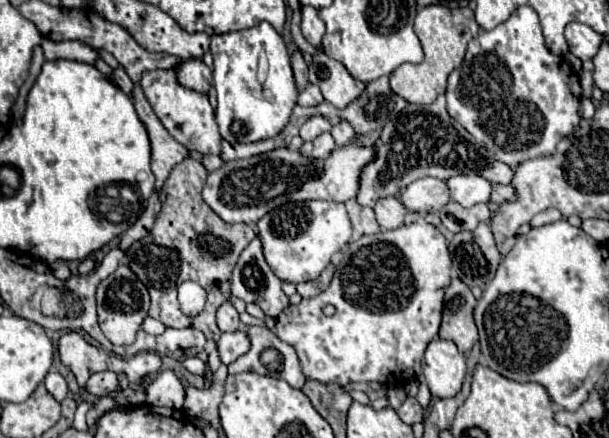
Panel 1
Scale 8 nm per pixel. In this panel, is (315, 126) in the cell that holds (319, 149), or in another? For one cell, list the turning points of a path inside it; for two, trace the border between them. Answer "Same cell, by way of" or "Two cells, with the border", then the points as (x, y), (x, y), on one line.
Two cells, with the border (303, 141), (314, 140), (314, 138), (318, 138), (320, 134), (331, 132)

